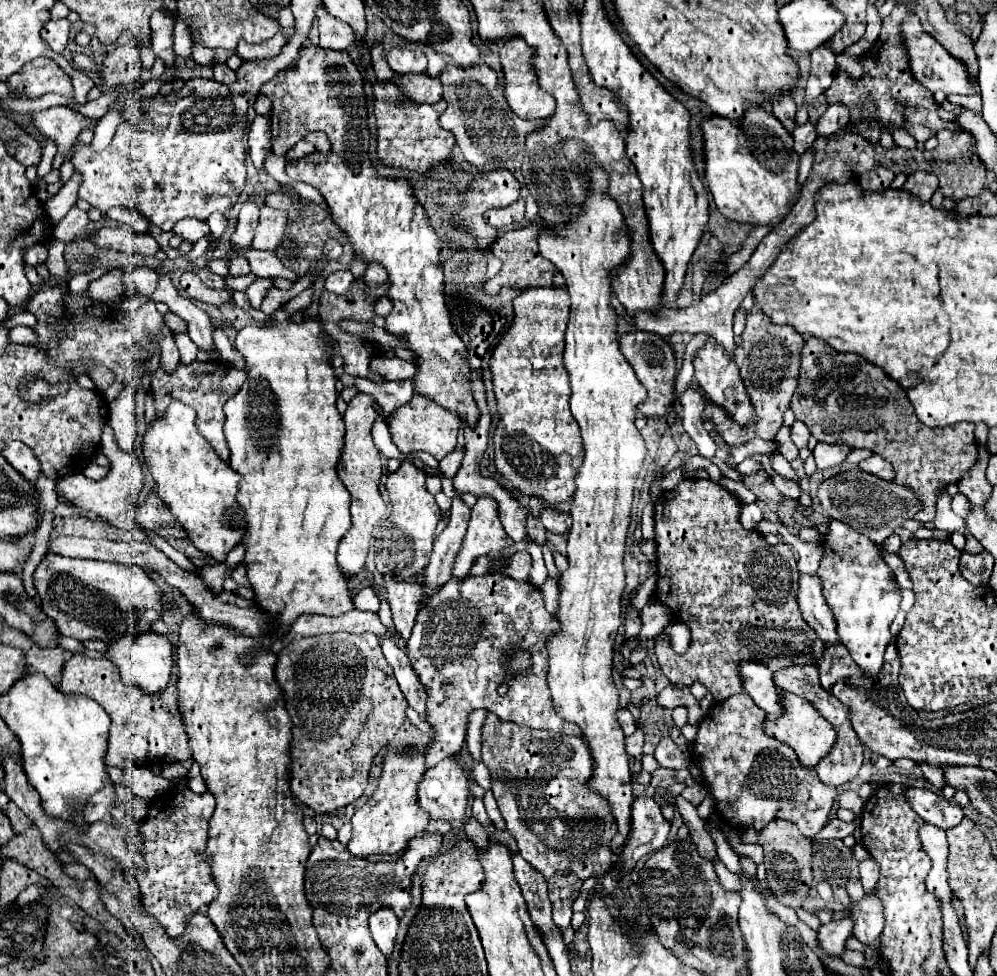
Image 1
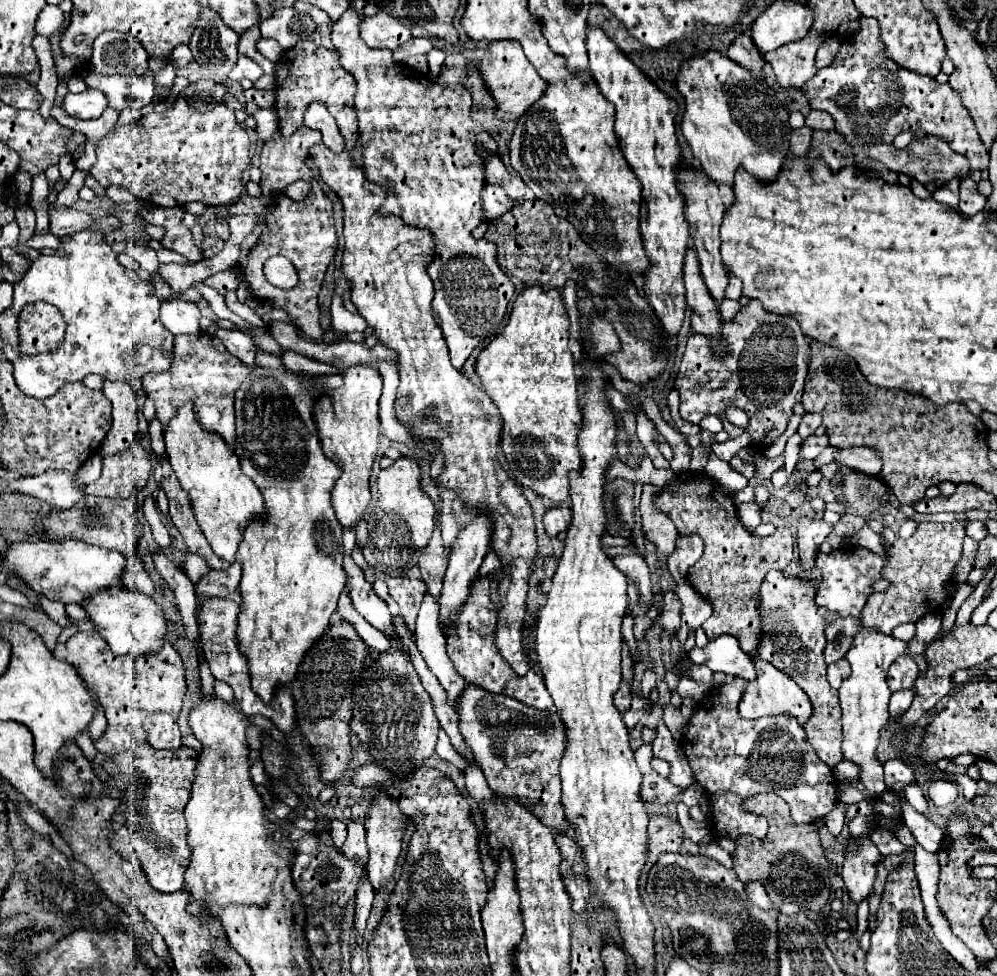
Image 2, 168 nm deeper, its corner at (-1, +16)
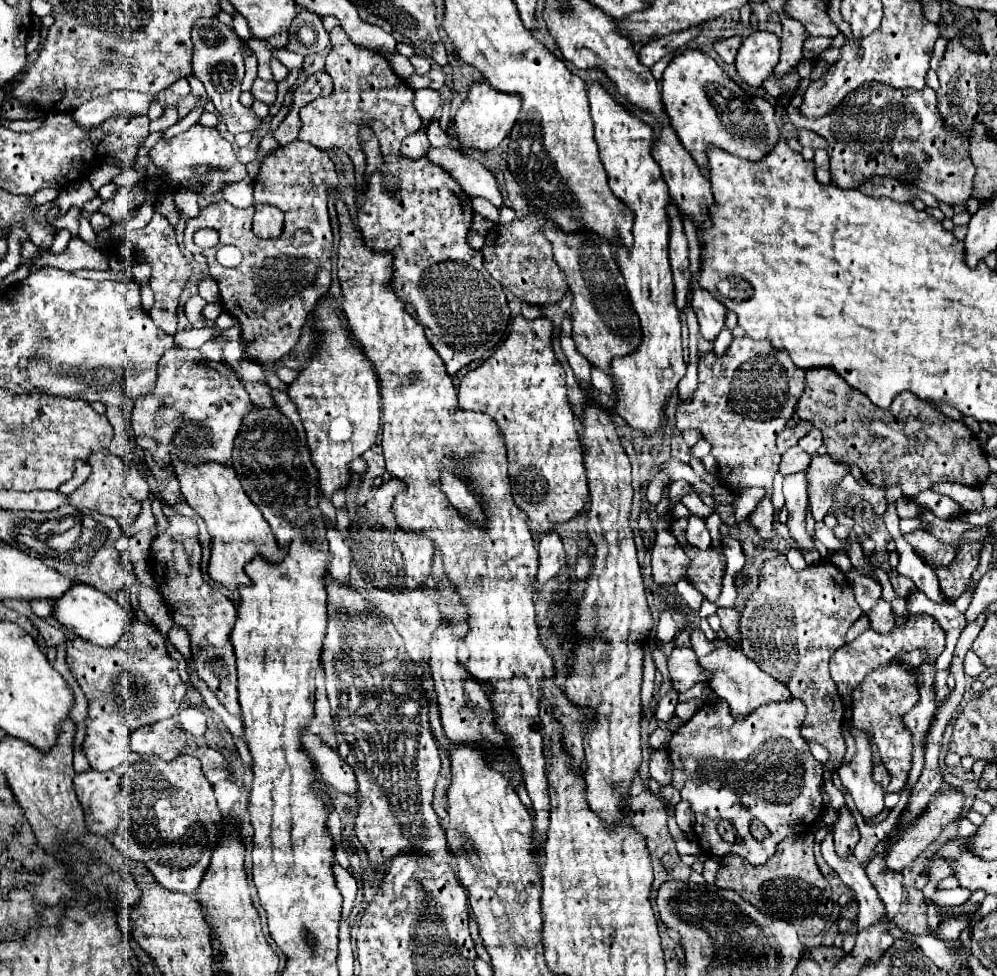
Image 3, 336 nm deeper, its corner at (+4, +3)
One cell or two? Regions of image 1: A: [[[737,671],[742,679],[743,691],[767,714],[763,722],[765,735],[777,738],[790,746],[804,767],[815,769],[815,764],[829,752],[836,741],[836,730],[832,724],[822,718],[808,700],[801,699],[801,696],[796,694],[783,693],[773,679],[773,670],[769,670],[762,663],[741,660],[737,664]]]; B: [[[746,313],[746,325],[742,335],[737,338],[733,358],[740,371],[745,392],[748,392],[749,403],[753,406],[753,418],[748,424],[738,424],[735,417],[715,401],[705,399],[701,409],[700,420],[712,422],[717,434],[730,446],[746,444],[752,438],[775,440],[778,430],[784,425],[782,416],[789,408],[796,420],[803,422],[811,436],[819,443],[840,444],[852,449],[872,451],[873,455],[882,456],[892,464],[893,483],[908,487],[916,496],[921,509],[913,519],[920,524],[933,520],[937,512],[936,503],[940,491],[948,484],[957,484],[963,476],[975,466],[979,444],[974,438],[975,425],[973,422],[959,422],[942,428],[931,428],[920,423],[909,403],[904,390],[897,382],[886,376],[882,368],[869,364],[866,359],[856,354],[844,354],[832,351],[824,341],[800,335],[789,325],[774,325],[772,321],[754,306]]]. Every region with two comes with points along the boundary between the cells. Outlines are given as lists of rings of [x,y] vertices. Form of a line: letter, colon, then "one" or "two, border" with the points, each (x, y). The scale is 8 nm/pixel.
A: two, border (782, 693), (776, 698), (781, 709), (780, 714), (767, 716)
B: two, border (806, 336), (801, 347), (797, 386), (791, 396), (789, 407)

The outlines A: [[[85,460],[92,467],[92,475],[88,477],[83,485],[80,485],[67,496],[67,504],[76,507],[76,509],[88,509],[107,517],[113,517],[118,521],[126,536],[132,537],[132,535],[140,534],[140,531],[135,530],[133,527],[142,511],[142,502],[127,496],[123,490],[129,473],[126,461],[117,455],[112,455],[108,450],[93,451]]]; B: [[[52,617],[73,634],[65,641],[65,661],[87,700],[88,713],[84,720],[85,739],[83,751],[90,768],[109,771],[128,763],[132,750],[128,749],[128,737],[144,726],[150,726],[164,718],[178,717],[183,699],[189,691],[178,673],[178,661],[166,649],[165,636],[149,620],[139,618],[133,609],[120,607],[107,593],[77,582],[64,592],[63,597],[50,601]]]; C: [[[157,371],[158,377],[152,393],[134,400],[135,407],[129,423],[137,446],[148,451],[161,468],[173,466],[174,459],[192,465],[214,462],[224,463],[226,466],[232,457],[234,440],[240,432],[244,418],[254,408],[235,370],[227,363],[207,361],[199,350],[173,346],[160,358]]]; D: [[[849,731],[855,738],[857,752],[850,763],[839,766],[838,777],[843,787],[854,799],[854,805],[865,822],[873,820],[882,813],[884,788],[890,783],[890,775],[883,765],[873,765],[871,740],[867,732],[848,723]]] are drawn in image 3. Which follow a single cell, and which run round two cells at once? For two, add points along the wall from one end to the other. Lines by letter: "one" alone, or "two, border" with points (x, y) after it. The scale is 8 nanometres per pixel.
A: one
B: two, border (134, 613), (124, 628), (123, 634), (110, 646), (103, 647), (79, 636), (73, 636)
C: one
D: two, border (873, 765), (871, 778), (883, 788)

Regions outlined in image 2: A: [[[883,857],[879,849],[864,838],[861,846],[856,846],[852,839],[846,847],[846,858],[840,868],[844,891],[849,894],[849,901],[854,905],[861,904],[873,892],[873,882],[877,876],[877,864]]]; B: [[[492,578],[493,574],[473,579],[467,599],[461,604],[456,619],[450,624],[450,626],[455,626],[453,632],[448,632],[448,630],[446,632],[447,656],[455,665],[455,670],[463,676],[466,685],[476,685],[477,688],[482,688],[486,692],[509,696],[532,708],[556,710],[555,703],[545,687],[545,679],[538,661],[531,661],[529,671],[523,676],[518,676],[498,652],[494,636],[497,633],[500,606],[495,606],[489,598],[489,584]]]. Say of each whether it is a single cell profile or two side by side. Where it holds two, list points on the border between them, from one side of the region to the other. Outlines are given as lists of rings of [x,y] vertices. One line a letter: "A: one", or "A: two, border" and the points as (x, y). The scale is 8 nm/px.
A: one
B: one

